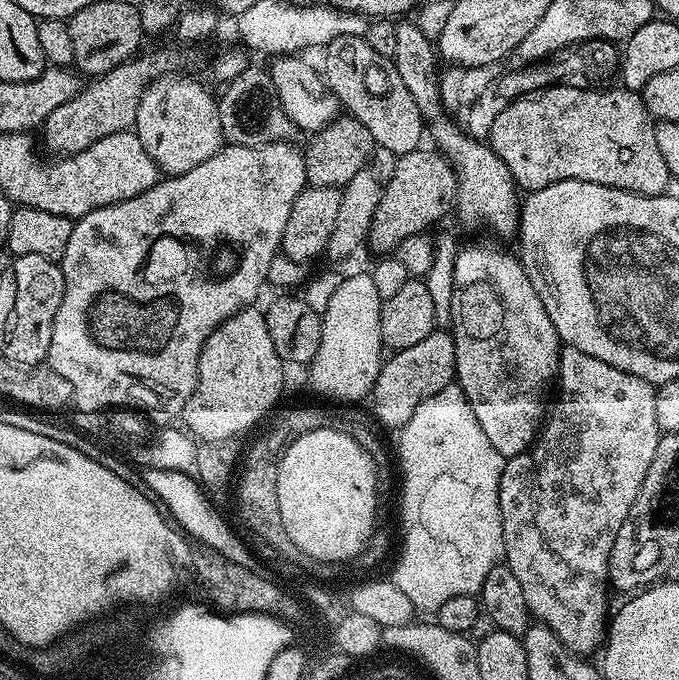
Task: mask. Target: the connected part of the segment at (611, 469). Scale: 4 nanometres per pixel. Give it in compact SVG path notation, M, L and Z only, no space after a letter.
M569 348L560 349L560 366L558 369L558 385L560 393L556 401L551 401L550 411L543 421L542 427L531 448L520 452L516 456L505 459L504 469L500 475L500 517L502 518L502 538L504 539L503 559L506 561L509 570L518 578L522 585L522 594L528 603L529 613L539 623L546 625L560 641L568 647L573 654L588 654L596 643L599 645L606 636L606 617L608 612L608 559L610 550L614 546L614 538L618 538L618 530L630 514L630 506L634 506L634 498L642 486L642 478L646 478L646 470L650 470L650 462L654 458L654 450L658 450L658 442L661 438L658 418L654 415L654 402L656 401L656 388L647 384L642 378L634 374L626 374L626 370L618 370L598 358L590 358L590 354L582 354L582 350Z

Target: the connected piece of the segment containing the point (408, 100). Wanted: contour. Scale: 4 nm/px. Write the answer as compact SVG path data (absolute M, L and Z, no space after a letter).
M339 36L330 41L323 52L322 75L329 90L347 115L370 130L377 149L385 148L399 158L421 147L420 139L426 136L426 121L389 57L370 50L363 36Z

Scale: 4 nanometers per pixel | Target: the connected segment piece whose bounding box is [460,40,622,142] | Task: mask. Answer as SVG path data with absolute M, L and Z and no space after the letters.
M589 40L562 49L556 57L539 61L535 64L524 64L512 71L503 71L502 75L494 78L474 103L462 112L460 125L468 136L481 142L487 141L489 131L495 118L522 95L532 95L543 88L572 85L577 88L600 88L607 85L610 79L615 79L619 73L621 55L613 41Z

